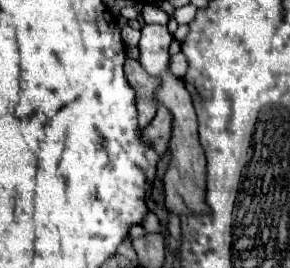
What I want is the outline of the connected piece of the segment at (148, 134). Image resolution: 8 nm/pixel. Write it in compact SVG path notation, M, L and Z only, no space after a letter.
M160 106L154 120L142 130L142 138L150 142L154 150L162 156L168 150L170 136L172 136L172 116L164 106Z

